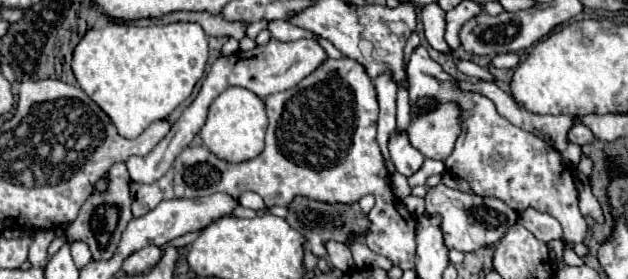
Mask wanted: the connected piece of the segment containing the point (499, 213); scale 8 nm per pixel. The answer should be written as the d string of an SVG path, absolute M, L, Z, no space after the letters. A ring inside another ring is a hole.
M444 184L430 188L424 200L428 212L438 212L444 218L442 230L446 232L446 246L456 248L460 252L474 252L484 246L496 244L518 222L518 212L512 210L506 202L492 196L476 196L476 194L452 190Z

